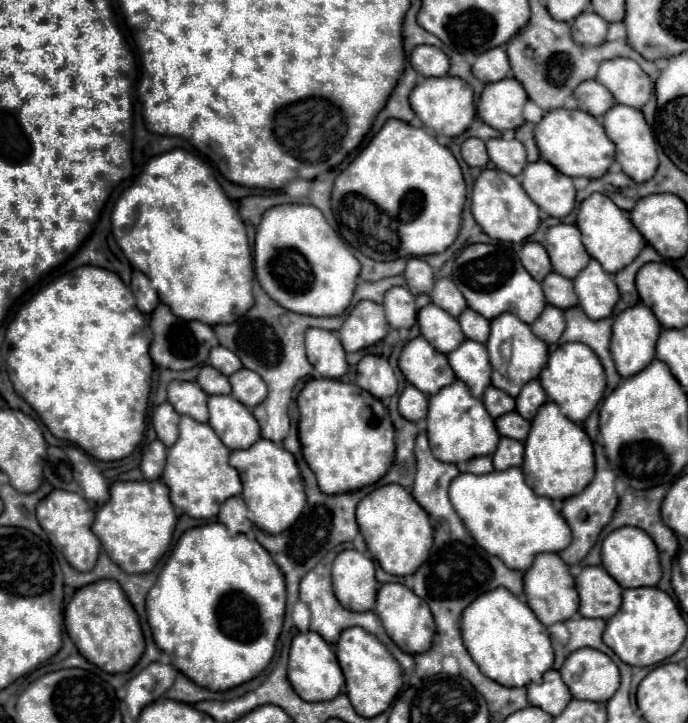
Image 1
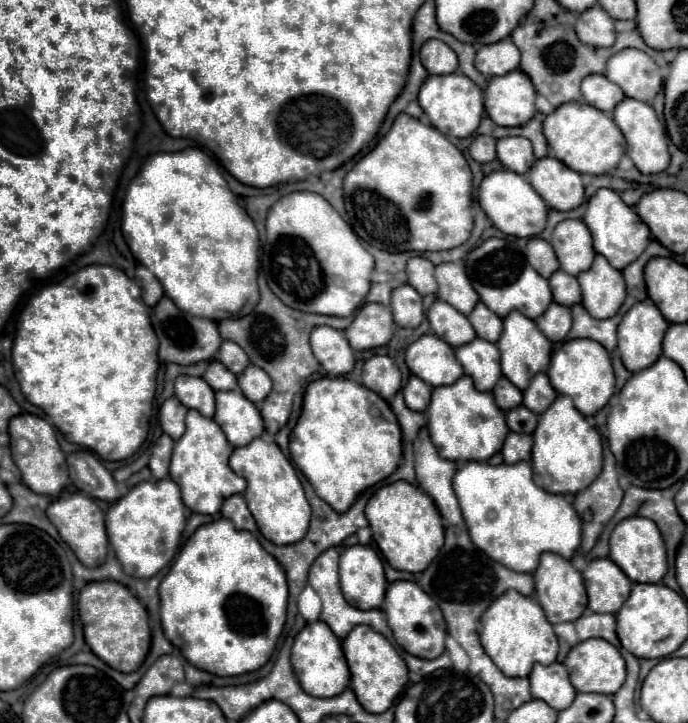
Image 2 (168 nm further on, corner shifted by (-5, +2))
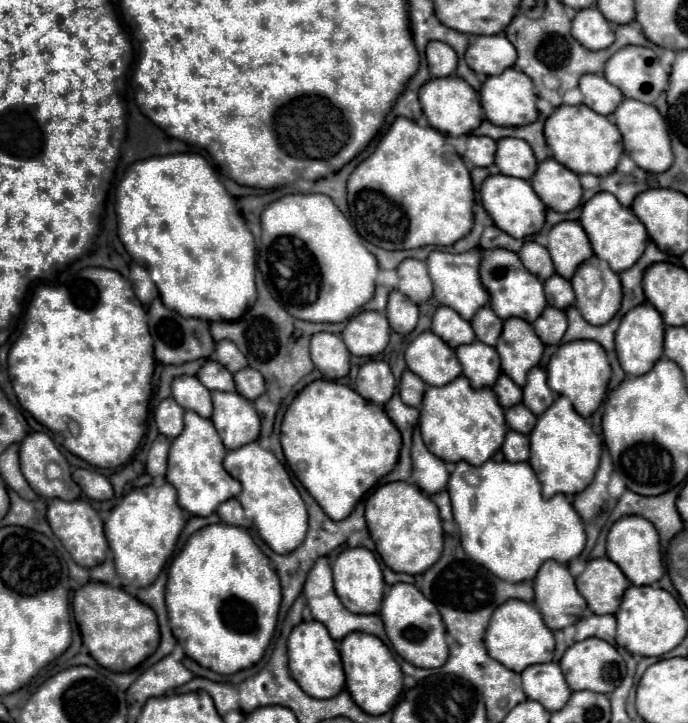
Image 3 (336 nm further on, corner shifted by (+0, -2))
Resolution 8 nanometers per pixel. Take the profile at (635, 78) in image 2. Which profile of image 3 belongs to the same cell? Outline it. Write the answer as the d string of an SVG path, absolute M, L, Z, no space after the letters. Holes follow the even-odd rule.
M624 46L624 48L620 48L606 62L604 76L610 84L616 84L626 98L644 100L646 104L654 104L654 100L668 88L668 72L660 66L656 52L652 48L644 48L644 46Z

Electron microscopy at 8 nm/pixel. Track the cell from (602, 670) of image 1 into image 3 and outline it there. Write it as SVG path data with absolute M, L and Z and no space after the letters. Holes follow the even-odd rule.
M588 638L588 640L572 644L564 652L560 660L560 668L572 690L592 690L592 692L602 692L602 694L612 692L626 674L626 664L622 656L618 654L618 650L600 638Z

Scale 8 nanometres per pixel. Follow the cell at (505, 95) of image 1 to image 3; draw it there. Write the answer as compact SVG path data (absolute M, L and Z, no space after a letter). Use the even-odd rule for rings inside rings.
M506 68L500 76L488 76L480 90L480 102L486 114L486 120L496 126L526 126L536 122L538 108L536 108L536 92L532 80L520 72L518 68Z

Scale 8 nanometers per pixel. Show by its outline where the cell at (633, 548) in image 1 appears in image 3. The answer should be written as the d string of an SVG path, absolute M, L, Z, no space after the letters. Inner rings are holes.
M624 516L616 520L608 532L608 558L616 562L626 578L634 586L646 586L654 584L662 578L664 568L662 568L662 554L660 554L660 542L658 542L658 532L652 528L652 522L644 520L642 516Z

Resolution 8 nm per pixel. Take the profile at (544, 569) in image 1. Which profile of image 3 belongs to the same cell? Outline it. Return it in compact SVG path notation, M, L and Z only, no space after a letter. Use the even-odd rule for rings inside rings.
M546 560L534 578L534 604L550 630L562 630L576 624L586 612L586 600L580 596L566 564Z

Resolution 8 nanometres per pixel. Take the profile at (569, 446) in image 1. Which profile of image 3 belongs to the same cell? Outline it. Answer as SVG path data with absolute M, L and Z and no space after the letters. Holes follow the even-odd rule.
M560 396L544 414L538 416L530 434L530 448L528 462L542 482L542 496L552 498L554 494L578 494L592 482L600 462L602 440L572 408L570 400Z

